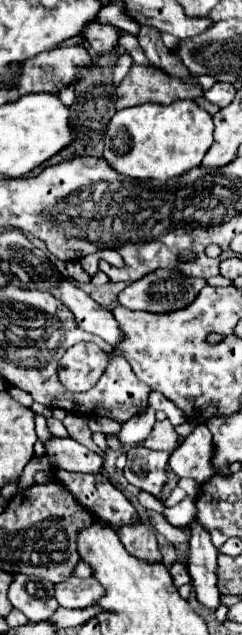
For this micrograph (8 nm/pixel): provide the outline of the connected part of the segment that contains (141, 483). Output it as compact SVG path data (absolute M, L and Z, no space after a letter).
M139 447L139 453L127 455L129 463L123 469L125 479L151 495L159 495L167 481L167 459L167 453Z

